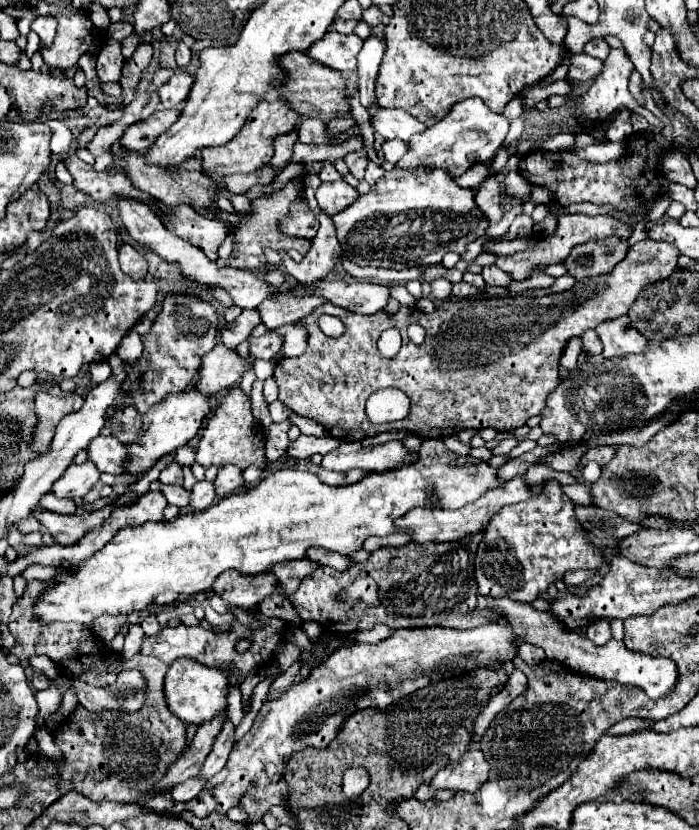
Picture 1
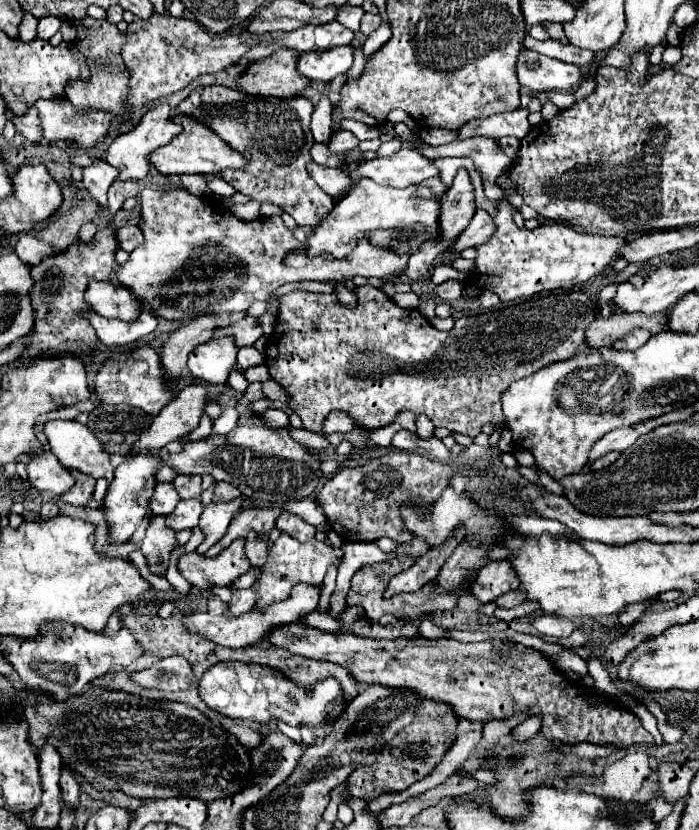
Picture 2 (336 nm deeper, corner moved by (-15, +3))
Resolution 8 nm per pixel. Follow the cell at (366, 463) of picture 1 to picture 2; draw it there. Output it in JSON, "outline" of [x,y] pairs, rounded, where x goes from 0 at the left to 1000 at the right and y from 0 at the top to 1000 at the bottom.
{"outline":[[[358,461],[346,481],[338,483],[340,512],[323,524],[300,524],[286,531],[260,531],[260,546],[240,548],[237,560],[249,563],[260,572],[300,570],[309,580],[323,580],[340,587],[352,599],[412,606],[443,599],[455,589],[458,555],[455,548],[423,534],[409,517],[383,514],[372,500],[358,495],[358,488],[378,478],[372,461]]]}

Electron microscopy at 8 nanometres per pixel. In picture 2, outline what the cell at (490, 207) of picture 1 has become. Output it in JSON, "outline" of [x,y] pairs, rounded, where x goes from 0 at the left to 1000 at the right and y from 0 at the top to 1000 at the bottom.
{"outline":[[[684,252],[678,264],[672,266],[672,271],[658,281],[655,293],[649,295],[649,302],[658,305],[667,298],[684,298],[695,288],[701,288],[707,283],[707,278],[710,278],[710,271],[707,271],[707,264],[701,261],[701,257],[692,252]]]}

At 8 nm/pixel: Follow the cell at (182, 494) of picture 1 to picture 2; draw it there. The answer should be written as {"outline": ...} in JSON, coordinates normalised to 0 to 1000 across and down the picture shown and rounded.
{"outline":[[[226,582],[220,589],[220,596],[215,601],[215,618],[217,623],[223,620],[243,620],[243,616],[252,611],[258,604],[252,589],[246,582]]]}

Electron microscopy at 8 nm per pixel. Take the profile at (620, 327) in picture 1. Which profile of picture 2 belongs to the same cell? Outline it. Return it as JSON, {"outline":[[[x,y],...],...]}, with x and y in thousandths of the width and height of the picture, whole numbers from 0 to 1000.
{"outline":[[[901,399],[890,411],[881,411],[878,418],[881,418],[881,420],[913,420],[913,418],[918,418],[927,408],[930,408],[930,401],[927,401],[927,399]]]}

